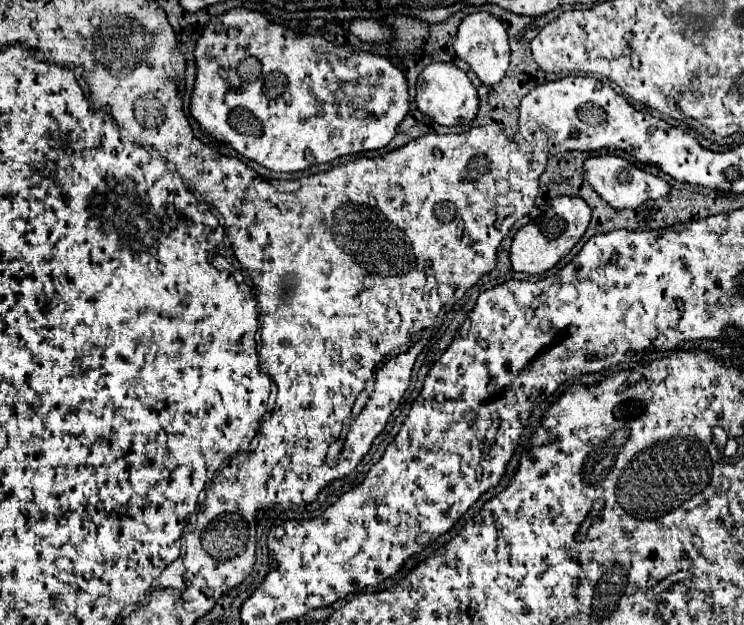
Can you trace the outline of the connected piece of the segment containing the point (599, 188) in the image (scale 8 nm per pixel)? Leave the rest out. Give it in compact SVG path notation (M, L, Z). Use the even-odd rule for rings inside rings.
M590 156L584 162L584 180L596 190L596 194L604 202L608 202L616 210L638 208L642 202L662 198L670 192L670 186L662 178L640 170L632 162L628 162L624 158L618 158L618 156Z

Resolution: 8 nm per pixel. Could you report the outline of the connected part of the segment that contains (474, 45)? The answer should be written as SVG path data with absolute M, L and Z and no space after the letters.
M488 12L468 14L458 26L454 50L460 56L460 60L464 60L474 70L474 74L480 78L480 82L484 86L494 86L504 78L508 62L510 62L510 46L508 46L506 28L502 26L502 22L496 16L492 16Z

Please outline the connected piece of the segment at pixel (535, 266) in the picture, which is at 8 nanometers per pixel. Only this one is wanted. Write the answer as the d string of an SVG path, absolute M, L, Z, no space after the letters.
M570 196L552 198L550 206L544 212L544 230L542 230L542 222L532 220L530 224L522 226L516 232L516 236L512 240L512 248L510 248L512 270L522 272L522 274L548 272L562 256L566 256L574 248L574 244L580 242L582 234L588 228L590 214L592 214L592 210L580 198L570 198Z

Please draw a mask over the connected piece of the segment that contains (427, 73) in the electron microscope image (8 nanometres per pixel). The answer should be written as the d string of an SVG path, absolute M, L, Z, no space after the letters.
M432 62L418 76L416 106L422 114L430 116L442 126L466 126L474 120L478 112L478 96L466 72L456 68L452 62Z

